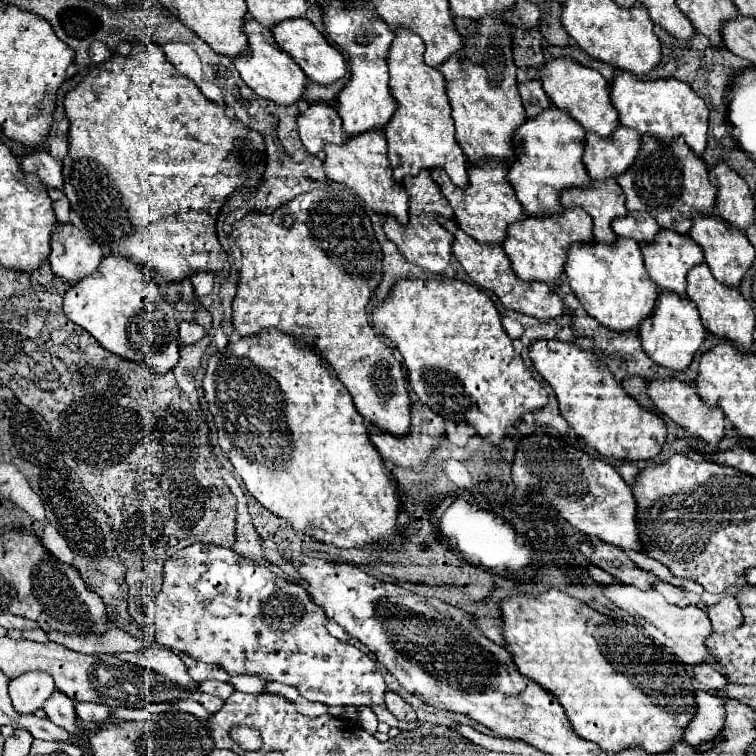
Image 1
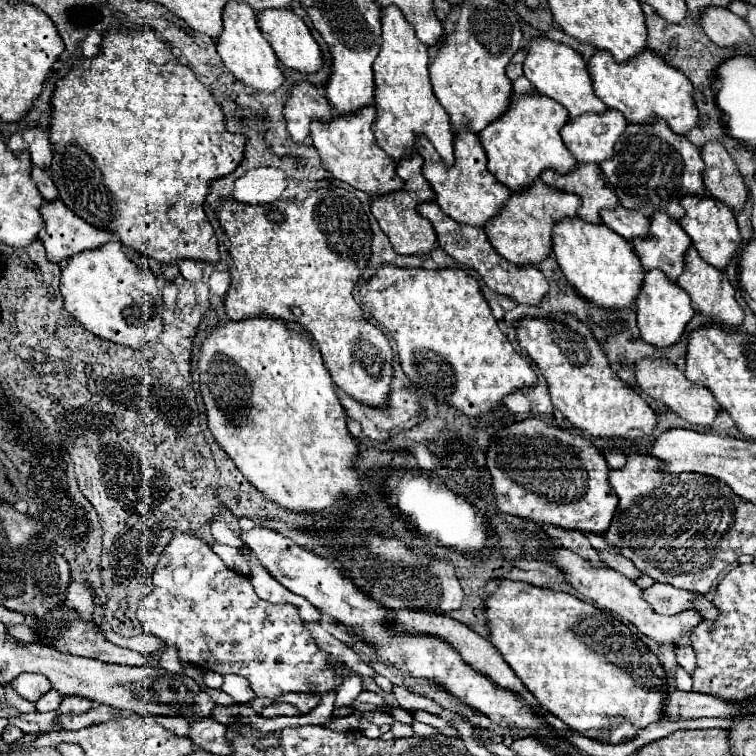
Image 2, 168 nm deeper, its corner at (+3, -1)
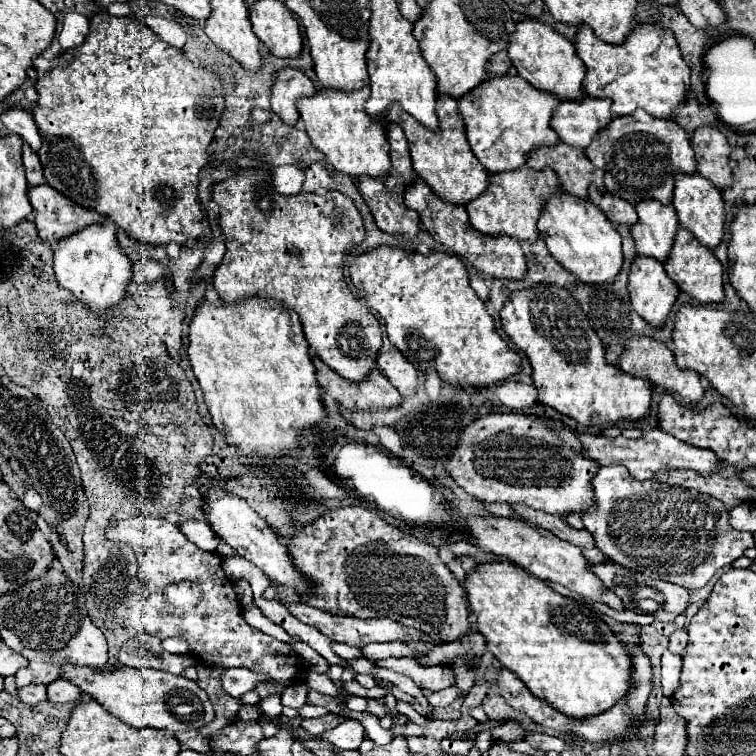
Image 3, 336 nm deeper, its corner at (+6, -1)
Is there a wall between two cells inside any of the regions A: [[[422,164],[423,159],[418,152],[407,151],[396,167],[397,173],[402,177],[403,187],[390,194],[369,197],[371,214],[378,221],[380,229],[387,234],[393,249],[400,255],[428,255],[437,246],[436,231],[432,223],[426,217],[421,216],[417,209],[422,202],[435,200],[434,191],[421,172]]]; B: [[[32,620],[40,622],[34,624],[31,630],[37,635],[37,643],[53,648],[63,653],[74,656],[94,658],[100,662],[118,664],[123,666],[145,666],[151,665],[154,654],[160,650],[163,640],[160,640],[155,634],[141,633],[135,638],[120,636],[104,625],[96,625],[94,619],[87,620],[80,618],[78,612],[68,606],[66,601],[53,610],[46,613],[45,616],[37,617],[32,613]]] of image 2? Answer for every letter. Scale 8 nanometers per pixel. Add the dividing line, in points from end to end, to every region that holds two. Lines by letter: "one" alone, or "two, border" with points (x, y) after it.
A: one
B: two, border (97, 625), (96, 628), (109, 641), (121, 647), (142, 652), (151, 660)

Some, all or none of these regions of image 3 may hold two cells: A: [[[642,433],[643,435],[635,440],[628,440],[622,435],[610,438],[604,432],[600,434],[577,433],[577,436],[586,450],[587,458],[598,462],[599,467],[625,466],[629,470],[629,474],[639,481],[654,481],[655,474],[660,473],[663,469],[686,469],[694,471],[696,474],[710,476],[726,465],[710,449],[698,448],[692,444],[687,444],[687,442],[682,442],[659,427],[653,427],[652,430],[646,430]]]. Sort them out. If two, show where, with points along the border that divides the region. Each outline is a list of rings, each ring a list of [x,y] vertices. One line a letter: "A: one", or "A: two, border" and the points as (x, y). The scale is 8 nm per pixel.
A: one

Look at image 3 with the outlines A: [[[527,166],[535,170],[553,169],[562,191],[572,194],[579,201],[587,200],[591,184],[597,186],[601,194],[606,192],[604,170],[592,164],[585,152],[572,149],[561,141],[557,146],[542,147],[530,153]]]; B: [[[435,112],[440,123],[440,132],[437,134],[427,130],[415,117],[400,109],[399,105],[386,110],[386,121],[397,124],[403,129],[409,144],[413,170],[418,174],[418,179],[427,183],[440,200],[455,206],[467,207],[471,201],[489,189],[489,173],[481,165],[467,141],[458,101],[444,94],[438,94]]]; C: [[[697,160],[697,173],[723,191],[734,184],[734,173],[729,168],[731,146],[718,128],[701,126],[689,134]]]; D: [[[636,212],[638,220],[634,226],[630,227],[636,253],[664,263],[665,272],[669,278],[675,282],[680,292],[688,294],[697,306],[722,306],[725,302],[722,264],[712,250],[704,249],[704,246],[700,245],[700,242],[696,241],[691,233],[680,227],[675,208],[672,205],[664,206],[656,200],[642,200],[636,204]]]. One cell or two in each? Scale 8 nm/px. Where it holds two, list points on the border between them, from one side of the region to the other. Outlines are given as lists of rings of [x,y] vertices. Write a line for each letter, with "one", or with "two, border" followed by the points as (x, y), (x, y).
A: one
B: one
C: one
D: two, border (680, 227), (676, 231), (669, 256), (664, 263)

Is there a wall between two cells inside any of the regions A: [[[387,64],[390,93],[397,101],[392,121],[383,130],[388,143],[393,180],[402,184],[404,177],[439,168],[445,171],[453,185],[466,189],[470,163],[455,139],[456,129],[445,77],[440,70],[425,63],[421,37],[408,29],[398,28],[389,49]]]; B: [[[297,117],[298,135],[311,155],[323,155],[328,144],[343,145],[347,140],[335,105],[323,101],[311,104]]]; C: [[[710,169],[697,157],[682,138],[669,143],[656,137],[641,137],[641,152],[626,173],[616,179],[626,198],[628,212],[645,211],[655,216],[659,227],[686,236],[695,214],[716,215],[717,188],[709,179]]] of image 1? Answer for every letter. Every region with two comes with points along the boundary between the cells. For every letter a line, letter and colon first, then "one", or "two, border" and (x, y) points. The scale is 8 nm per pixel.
A: one
B: one
C: one

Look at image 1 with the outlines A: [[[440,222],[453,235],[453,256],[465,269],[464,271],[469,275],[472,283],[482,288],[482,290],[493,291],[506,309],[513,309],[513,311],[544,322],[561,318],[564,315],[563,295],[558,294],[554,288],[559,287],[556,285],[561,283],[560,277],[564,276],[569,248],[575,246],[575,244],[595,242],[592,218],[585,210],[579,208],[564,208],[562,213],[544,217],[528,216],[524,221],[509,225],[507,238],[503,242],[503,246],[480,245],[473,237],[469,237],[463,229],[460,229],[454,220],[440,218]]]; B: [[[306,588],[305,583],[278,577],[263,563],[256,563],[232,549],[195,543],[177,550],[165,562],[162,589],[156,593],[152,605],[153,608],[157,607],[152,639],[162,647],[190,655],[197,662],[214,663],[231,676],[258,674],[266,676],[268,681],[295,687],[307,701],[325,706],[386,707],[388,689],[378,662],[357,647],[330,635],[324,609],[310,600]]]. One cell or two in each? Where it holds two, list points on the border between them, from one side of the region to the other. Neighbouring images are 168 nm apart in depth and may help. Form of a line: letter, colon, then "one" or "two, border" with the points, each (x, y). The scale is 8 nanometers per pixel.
A: two, border (502, 246), (512, 271), (520, 280), (545, 282), (554, 287)
B: one

